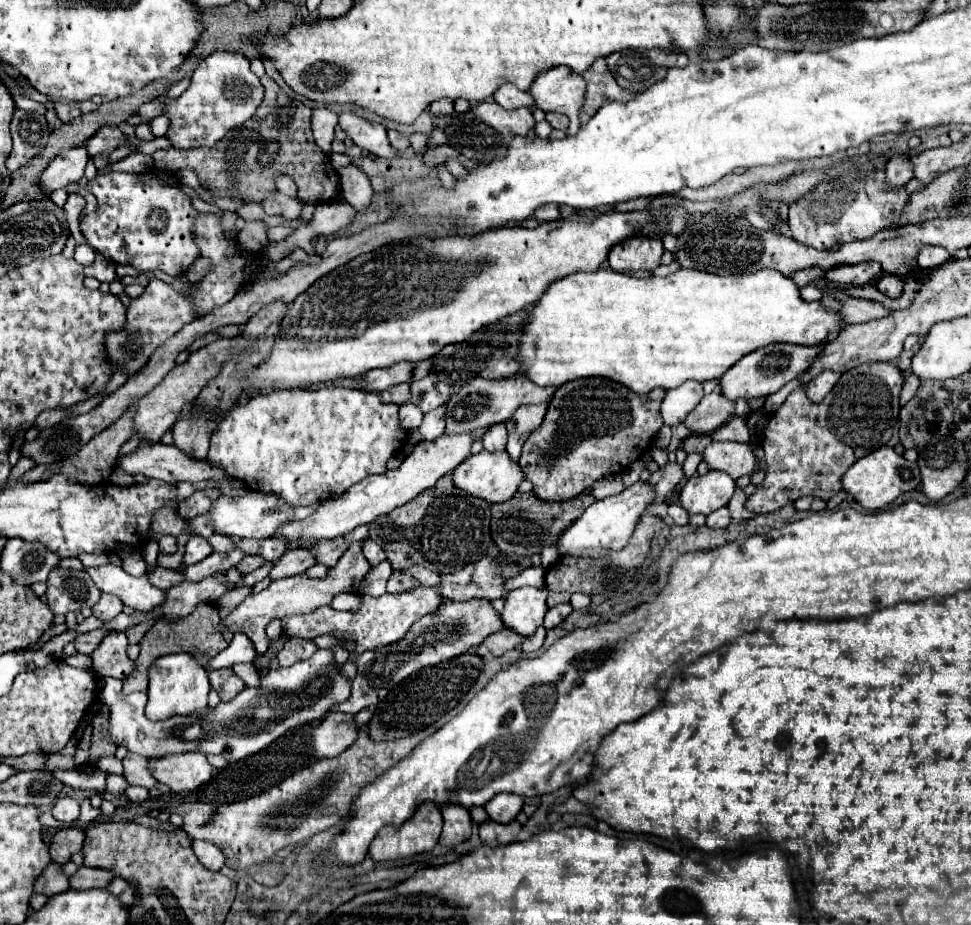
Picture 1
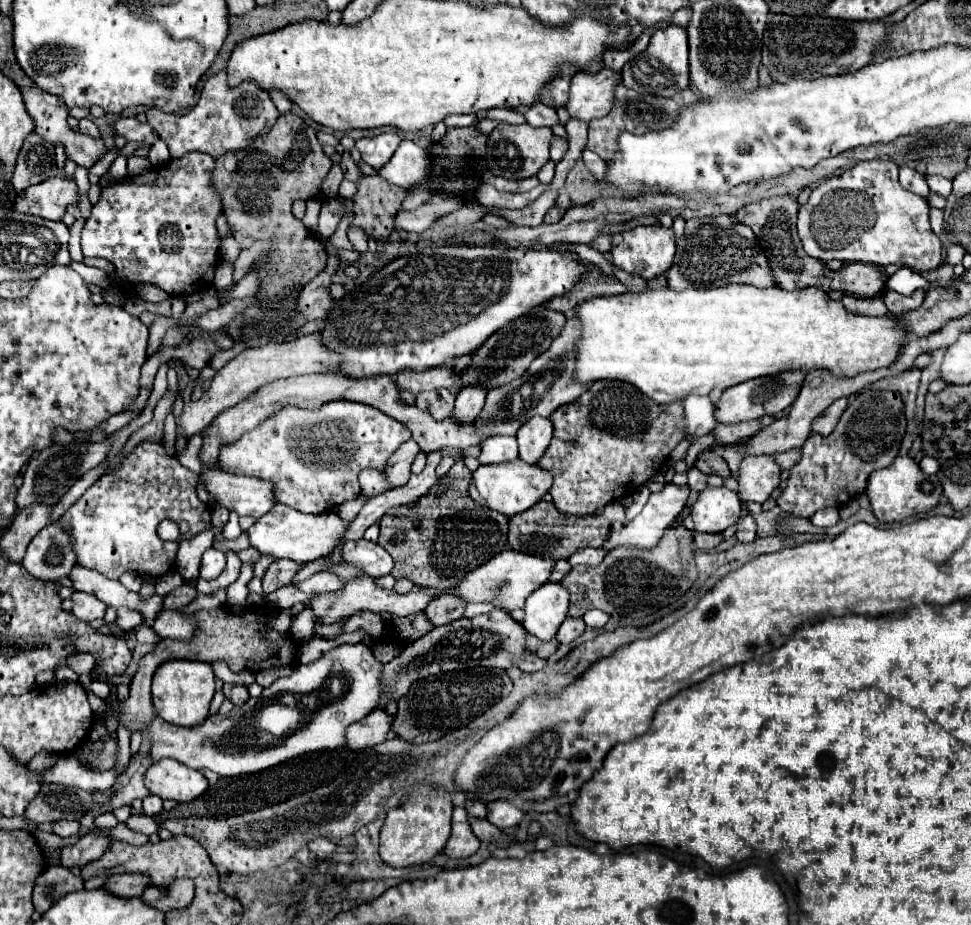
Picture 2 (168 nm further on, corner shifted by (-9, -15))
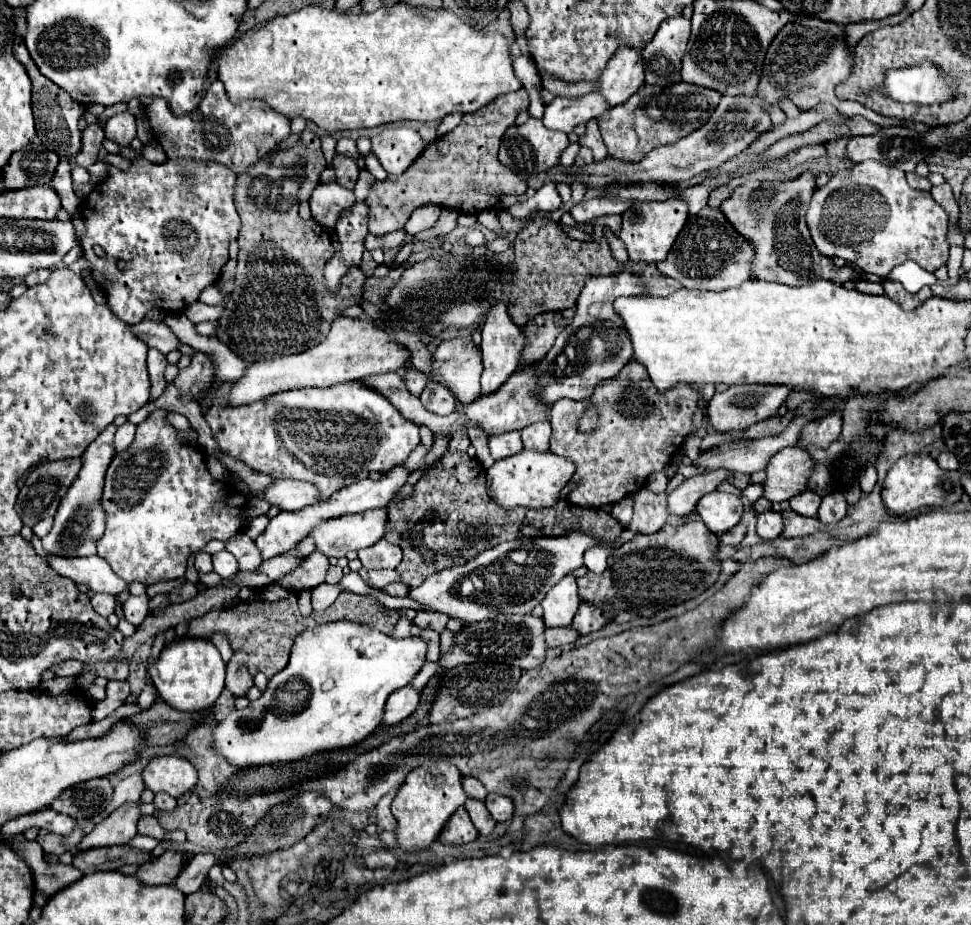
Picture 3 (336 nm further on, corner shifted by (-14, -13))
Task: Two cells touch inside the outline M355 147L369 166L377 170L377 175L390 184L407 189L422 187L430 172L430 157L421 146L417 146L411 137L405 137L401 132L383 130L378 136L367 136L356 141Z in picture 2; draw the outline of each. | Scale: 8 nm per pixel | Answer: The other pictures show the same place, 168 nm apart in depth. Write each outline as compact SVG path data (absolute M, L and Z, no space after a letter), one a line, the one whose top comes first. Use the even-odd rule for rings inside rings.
M383 130L378 136L367 136L356 141L355 147L369 166L379 170L387 164L401 145L405 136L401 132L387 132Z
M405 137L387 164L377 170L377 175L390 184L407 189L422 187L430 172L430 157L411 137Z

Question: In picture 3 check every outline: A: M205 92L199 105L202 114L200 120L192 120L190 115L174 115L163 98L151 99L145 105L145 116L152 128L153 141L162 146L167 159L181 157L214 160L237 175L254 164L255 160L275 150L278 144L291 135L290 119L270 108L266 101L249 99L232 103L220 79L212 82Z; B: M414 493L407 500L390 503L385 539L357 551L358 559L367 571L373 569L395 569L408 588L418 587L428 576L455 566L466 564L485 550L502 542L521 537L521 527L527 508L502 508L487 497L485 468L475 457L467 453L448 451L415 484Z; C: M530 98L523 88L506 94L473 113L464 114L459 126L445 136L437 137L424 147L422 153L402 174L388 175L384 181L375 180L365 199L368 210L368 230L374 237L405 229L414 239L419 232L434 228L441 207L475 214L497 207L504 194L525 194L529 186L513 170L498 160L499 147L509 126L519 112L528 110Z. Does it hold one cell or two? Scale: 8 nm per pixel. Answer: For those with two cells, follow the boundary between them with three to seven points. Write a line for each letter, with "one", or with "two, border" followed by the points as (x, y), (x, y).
A: one
B: two, border (384, 539), (396, 544), (401, 549), (402, 556), (395, 568)
C: two, border (440, 207), (432, 203), (420, 205), (409, 216), (403, 226), (404, 228)

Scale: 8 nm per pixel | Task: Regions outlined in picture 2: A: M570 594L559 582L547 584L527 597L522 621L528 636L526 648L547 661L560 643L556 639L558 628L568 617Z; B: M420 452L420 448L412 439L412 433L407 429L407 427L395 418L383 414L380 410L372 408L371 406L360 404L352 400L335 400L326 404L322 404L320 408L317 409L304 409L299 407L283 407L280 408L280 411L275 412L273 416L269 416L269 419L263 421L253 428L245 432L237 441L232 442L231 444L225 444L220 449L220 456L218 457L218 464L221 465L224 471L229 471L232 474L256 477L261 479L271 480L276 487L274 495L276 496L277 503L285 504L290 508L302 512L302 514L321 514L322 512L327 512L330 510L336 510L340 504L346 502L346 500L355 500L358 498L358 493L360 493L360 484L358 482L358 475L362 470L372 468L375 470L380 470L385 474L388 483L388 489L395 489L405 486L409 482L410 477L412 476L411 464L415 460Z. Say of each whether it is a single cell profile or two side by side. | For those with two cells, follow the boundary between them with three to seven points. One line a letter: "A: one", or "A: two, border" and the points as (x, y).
A: two, border (528, 635), (531, 634), (543, 640), (555, 637)
B: two, border (412, 439), (407, 439), (388, 458), (383, 471)

